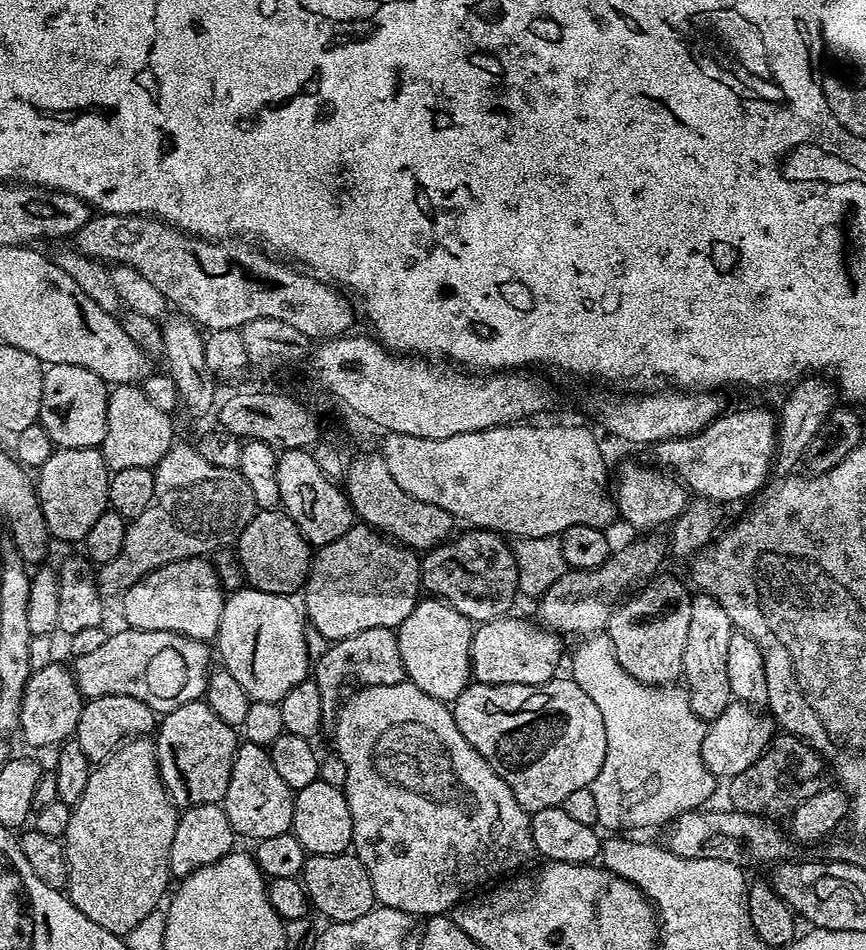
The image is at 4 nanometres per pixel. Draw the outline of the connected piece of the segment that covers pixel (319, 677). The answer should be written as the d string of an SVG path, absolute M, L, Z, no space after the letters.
M375 628L374 630L362 630L362 634L354 634L345 640L337 640L331 645L329 652L320 656L320 661L314 664L314 679L318 690L322 690L322 702L325 706L332 704L332 672L336 676L349 676L357 680L357 685L378 684L380 686L394 686L405 683L406 677L402 666L402 654L398 654L398 638L395 631L390 628Z

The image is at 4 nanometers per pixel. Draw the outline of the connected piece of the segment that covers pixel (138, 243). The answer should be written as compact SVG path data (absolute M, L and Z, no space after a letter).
M93 215L76 233L74 244L82 254L100 262L116 260L114 262L128 265L142 274L142 277L165 296L169 305L177 304L180 307L177 309L183 315L191 317L201 329L208 332L231 328L239 330L246 322L254 322L254 318L278 318L282 322L290 322L294 330L302 330L304 336L316 342L343 336L351 329L348 327L352 324L352 304L339 287L312 274L283 276L276 272L277 261L263 251L260 253L252 248L235 248L232 245L235 243L232 242L201 242L154 216Z

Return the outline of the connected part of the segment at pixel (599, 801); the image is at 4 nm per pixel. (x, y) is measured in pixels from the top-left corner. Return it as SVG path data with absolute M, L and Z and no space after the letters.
M591 633L578 643L572 656L570 676L593 699L606 728L606 758L588 792L592 796L597 825L608 832L618 832L620 828L661 827L678 814L701 809L703 803L713 796L718 780L706 770L701 760L702 738L707 725L694 714L687 689L673 683L652 685L638 682L622 669L607 633Z

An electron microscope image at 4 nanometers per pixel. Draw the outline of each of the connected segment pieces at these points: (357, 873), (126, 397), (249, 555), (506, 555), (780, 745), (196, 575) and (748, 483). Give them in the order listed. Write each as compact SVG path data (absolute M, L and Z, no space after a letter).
M351 851L338 854L309 855L304 862L304 868L300 871L299 879L302 881L309 905L316 908L325 916L325 921L341 924L342 922L354 922L354 918L362 918L362 914L370 914L370 910L377 907L374 886L370 882L370 874L366 874L366 866Z
M136 384L115 385L108 394L106 438L99 446L109 473L131 470L133 466L155 469L156 463L174 443L172 419L169 413L158 410L158 406L146 398L143 387Z
M260 510L255 518L242 530L242 534L236 539L234 545L236 556L244 571L244 578L249 588L266 590L266 594L282 594L283 596L295 597L304 587L308 578L308 569L312 567L313 549L308 540L300 533L299 526L289 518L283 510Z
M472 528L471 530L464 530L459 534L453 535L451 538L444 541L442 544L437 544L435 548L427 549L423 553L420 562L420 582L425 593L431 594L433 597L445 600L450 606L454 606L465 616L467 620L473 622L483 622L486 620L497 620L500 616L507 616L513 611L512 603L518 600L518 566L516 565L516 554L513 545L501 533L489 532L487 528Z
M787 734L773 735L767 750L754 763L746 766L742 774L727 781L731 807L751 816L787 817L792 809L814 798L814 794L824 791L824 772L826 773L824 757L816 753L805 740Z
M192 556L188 560L170 562L126 589L122 594L123 623L138 630L170 630L194 640L212 642L220 629L225 599L220 575L211 559Z
M764 408L727 412L693 436L662 440L654 448L655 463L661 469L679 477L689 493L717 502L744 500L756 491L759 493L769 483L768 471L773 471L776 454L777 417L772 417Z

